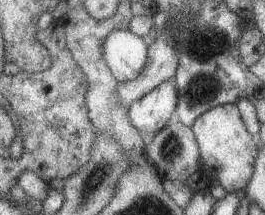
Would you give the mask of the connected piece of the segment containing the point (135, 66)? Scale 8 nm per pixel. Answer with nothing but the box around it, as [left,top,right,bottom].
[100,30,148,82]

